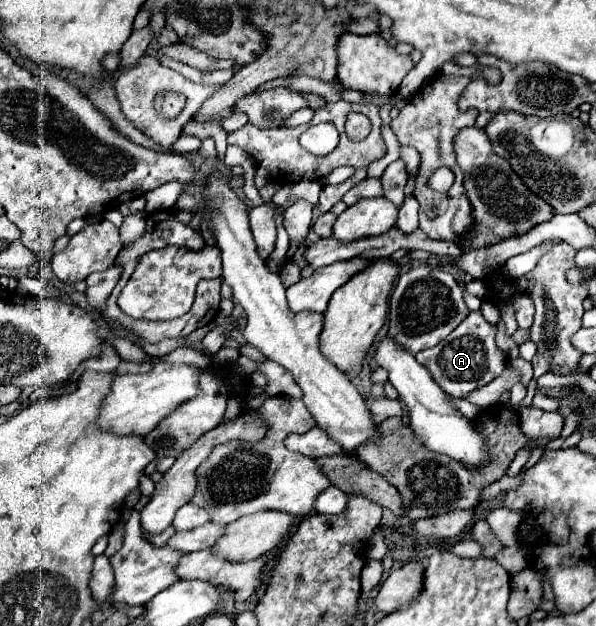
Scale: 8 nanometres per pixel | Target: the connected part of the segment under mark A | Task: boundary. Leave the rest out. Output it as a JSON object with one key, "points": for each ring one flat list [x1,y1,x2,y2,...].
{"points":[[471,311,455,329,455,333,447,337,447,341,441,341,423,353,417,353,415,359,429,369,429,373,447,395,455,399,467,399,469,393,499,377,507,365,507,355,495,345,495,331,497,329,489,325,479,311]]}

